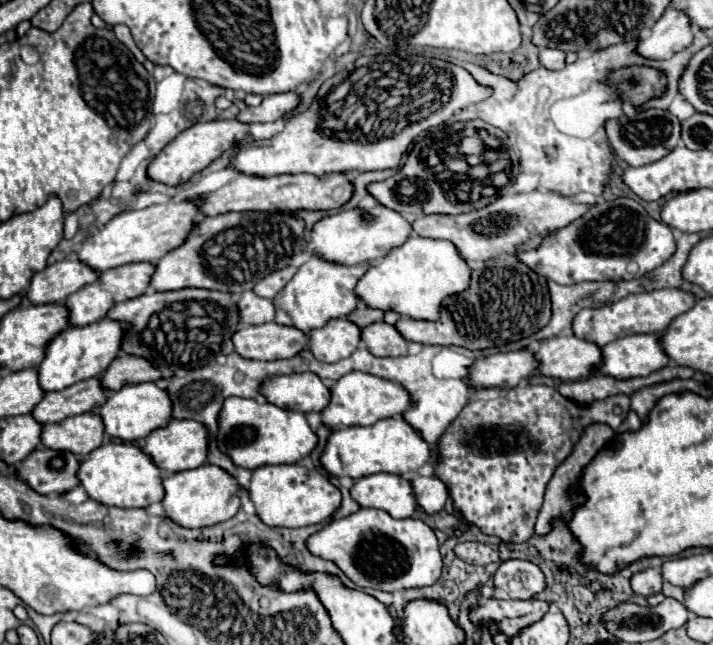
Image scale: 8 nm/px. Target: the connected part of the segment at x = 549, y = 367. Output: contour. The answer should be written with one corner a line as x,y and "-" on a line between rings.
558,336
544,340
536,352
536,358
540,360
538,372
544,376
580,380
588,378
602,364
602,350
598,344
576,336

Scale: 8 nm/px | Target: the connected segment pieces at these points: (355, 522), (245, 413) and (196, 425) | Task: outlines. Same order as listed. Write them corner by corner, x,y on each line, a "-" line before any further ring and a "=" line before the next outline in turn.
360,508
352,516
332,520
308,538
308,550
338,564
356,586
388,592
434,584
442,568
438,540
430,526
416,518
396,520
376,508
=
228,398
224,412
220,412
218,446
234,464
242,468
260,468
266,464
294,464
318,446
318,436
310,428
306,414
298,410
284,410
270,402
258,404
248,398
=
170,420
166,428
158,428
144,442
142,448
148,456
152,456
154,464
166,474
194,470
208,462
208,430
204,424
196,420

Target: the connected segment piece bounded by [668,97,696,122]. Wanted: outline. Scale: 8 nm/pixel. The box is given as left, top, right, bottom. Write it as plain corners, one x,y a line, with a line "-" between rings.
680,97
674,99
668,111
674,114
681,122
696,113
695,109

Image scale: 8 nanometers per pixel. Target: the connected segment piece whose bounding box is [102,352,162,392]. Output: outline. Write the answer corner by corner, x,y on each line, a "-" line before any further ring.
120,352
112,364
108,366
102,384
108,390
120,390
124,384
140,384
140,382
156,382
160,380
162,374
158,368
154,368
148,360
140,356
132,356
126,352

